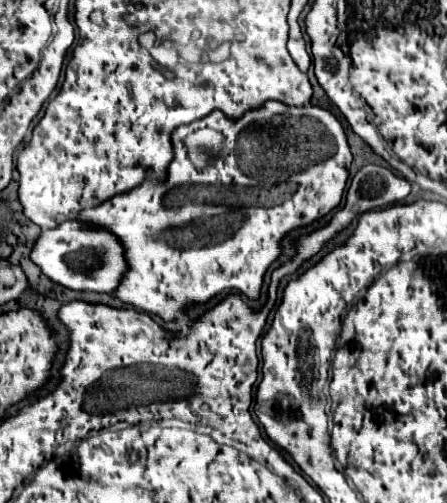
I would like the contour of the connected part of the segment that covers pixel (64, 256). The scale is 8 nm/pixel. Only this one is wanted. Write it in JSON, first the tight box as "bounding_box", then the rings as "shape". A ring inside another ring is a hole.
{"bounding_box":[29,220,127,292],"shape":[[[67,220],[53,230],[45,230],[35,240],[29,260],[41,268],[41,272],[69,290],[93,290],[113,292],[127,268],[123,248],[115,236],[105,230],[85,226],[77,220]]]}

